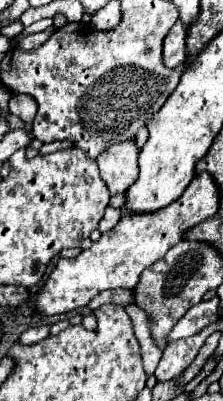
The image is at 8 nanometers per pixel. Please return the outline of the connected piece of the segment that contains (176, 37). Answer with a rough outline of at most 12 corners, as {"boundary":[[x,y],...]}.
{"boundary":[[178,20],[164,38],[164,66],[186,62],[186,28]]}

